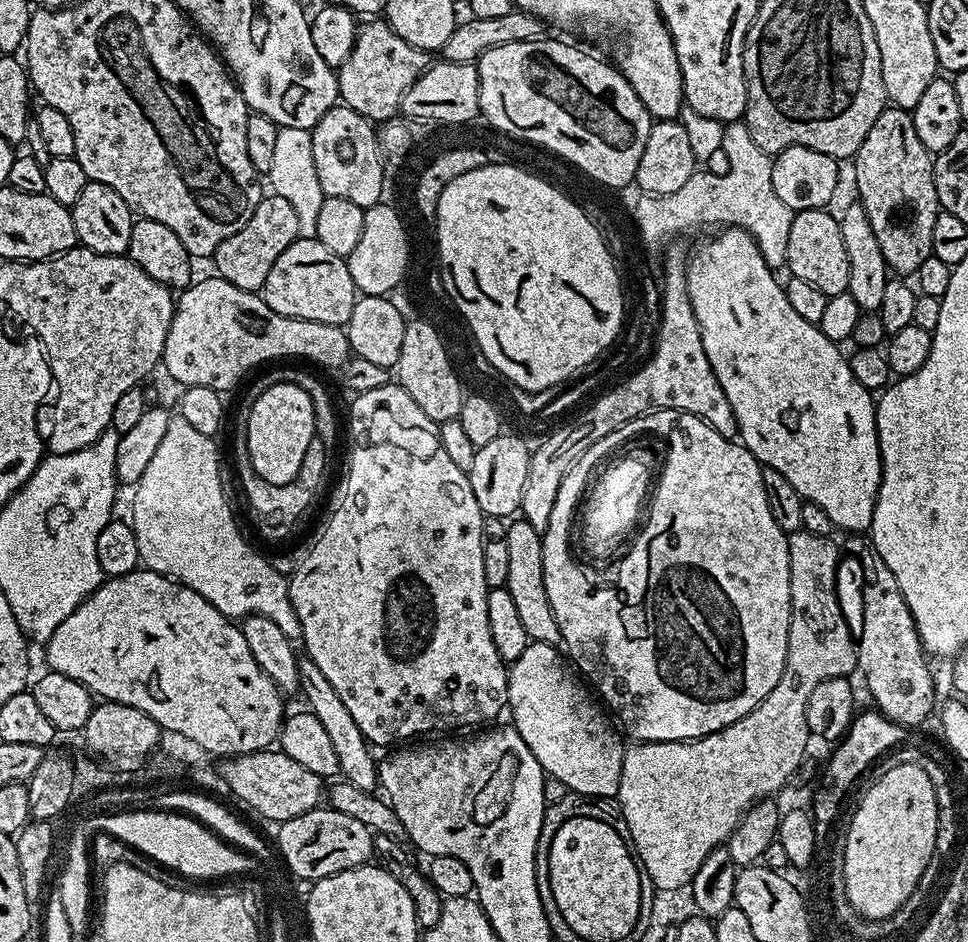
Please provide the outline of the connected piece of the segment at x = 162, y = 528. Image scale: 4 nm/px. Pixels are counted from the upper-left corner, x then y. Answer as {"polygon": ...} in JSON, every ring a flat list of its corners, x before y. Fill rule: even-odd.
{"polygon":[[179,418,169,419,168,429,166,430,166,438,162,438,162,443,158,446,158,450,154,453,150,466,146,466,146,474,142,474,142,478,135,484,132,496,132,516,130,515,130,523,134,534,138,538,138,550,143,567,150,572,158,572,162,576,169,577,176,581,177,585,194,590,198,594,202,594,202,598,206,598,206,602,210,602,210,606,218,609,223,616,229,618,243,618,245,616,265,616,270,618,270,622,274,622,274,626,278,626,278,630,282,630,282,634,286,634,286,638,290,638,296,642,300,640,302,634,302,626,298,622,298,618,294,614,294,606,290,602,290,594,288,593,289,577,283,576,277,570,274,570,271,559,259,556,250,545,244,541,244,536,240,533,240,528,236,525,236,520,232,517,232,508,228,505,228,500,224,497,224,484,220,481,220,456,216,453,217,441,206,434,198,434,198,430,194,430,194,426,190,426,190,422]]}

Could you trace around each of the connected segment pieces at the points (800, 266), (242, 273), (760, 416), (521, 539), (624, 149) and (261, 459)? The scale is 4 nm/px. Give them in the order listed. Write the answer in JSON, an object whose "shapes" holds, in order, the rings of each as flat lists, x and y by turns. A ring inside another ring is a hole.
{"shapes":[[[823,208,802,210,795,213,790,222,790,238,786,245,786,268,789,273,810,282,827,296,847,292,850,282,850,258,846,258,846,246,842,242,839,219]],[[268,194,260,201,260,205,250,214,250,222,238,230,214,253,215,271,226,282,238,286,247,292,259,293,266,282,266,274,270,274,270,266,278,262,278,254,286,250,298,238,298,214,294,214,294,206,286,202,286,198]],[[728,226,720,231,722,232,713,240,706,241,693,256,691,253,687,261,688,297,702,334,702,350,706,350,706,358,726,394,726,402,730,402,730,410,734,410,739,443,748,448,750,454,754,454,760,465,778,470,778,474,785,476,790,481,790,486,798,490,801,500,809,500,822,506,822,510,826,510,827,516,830,517,830,522,839,531,841,528,844,532,852,532,848,534,867,533,872,527,874,506,880,489,880,443,876,429,876,400,873,393,864,388,862,382,858,382,858,378,854,378,848,365,848,356,836,349,839,348,837,341,826,338,826,334,822,334,817,325,806,322,806,318,801,318,794,311,794,306,790,306,790,298,786,298,783,283,779,279,776,281,777,273,763,260,755,238,741,228]],[[516,518,507,525,504,537,509,548,508,576,504,587,510,594,522,623,526,625,526,634,534,644,559,645,562,641,562,630,558,630,558,618,554,618,554,610,550,606,550,598,546,598,546,578,542,570,543,535,530,526,522,518]],[[548,39,494,46,475,61,476,72,480,76,482,116,508,136,517,136,520,140,549,148,554,155,569,160,590,179,608,188,631,185,636,179,642,150,646,150,646,138,650,138,654,117,648,113,646,106,642,106,642,98,634,94,634,86,626,82,615,63,599,60,572,44]],[[275,384,255,397,248,412,248,444,250,462,257,476,271,484,290,482,298,474,306,446,317,437,314,406,310,394,296,384]]]}

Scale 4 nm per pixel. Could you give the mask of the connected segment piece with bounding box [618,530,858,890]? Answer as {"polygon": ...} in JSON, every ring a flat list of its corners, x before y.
{"polygon":[[803,530,791,533,788,536,788,553,790,554,790,602,792,603,788,653,786,654,786,666,782,670,782,678,778,678,778,686,774,686,774,690,770,690,770,694,766,694,764,701,754,710,750,710,750,714,746,714,738,722,734,722,730,726,726,726,709,736,703,736,701,740,636,742,625,751,624,761,622,762,622,774,620,775,618,801,620,800,620,808,624,811,624,824,628,827,629,833,627,832,627,835,630,837,631,847,638,857,639,867,644,868,646,874,650,874,650,878,654,882,656,889,677,890,679,887,691,885,694,874,698,874,698,866,702,866,702,862,706,862,706,854,710,854,710,850,721,847,727,841,728,835,739,826,740,817,757,802,776,794,772,792,778,791,799,770,800,763,804,760,804,751,808,748,808,740,810,741,810,733,806,722,807,699,810,698,810,694,813,693,814,688,820,682,826,682,827,679,832,679,835,676,848,678,852,676,852,671,854,673,857,671,858,644,854,639,853,629,852,632,848,629,848,620,844,617,844,608,840,605,839,594,836,593,836,567,840,564,840,552,836,549,834,541,835,539,819,536,818,534,810,534]]}

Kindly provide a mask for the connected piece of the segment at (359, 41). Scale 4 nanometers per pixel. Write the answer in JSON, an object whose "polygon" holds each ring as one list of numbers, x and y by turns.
{"polygon":[[369,19,359,25,354,50,350,50,350,58,346,58,344,65,336,72,336,81,340,91,339,99,343,107,362,114,367,120,373,122,388,120,401,111,406,90,414,86,414,82,428,68,429,63,429,53,422,51,421,48,410,46,406,38,398,38,398,34,394,34,392,27,383,19]]}

